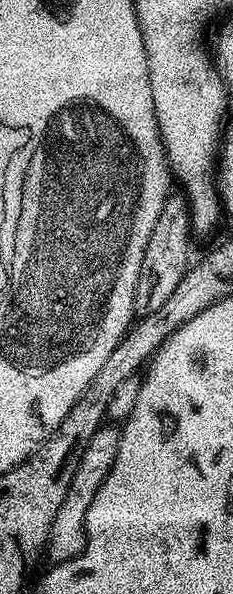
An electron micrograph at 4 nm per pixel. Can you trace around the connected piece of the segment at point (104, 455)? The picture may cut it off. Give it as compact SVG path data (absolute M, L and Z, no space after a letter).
M105 423L98 431L94 431L94 439L86 443L86 451L82 451L78 459L78 471L74 471L74 479L70 479L70 487L66 487L66 495L62 498L62 507L58 507L58 515L54 515L54 523L50 527L46 546L46 557L49 557L49 562L59 563L74 559L86 547L86 511L90 511L90 503L94 503L94 495L98 495L98 487L102 487L114 463L119 442L120 429L115 424Z

